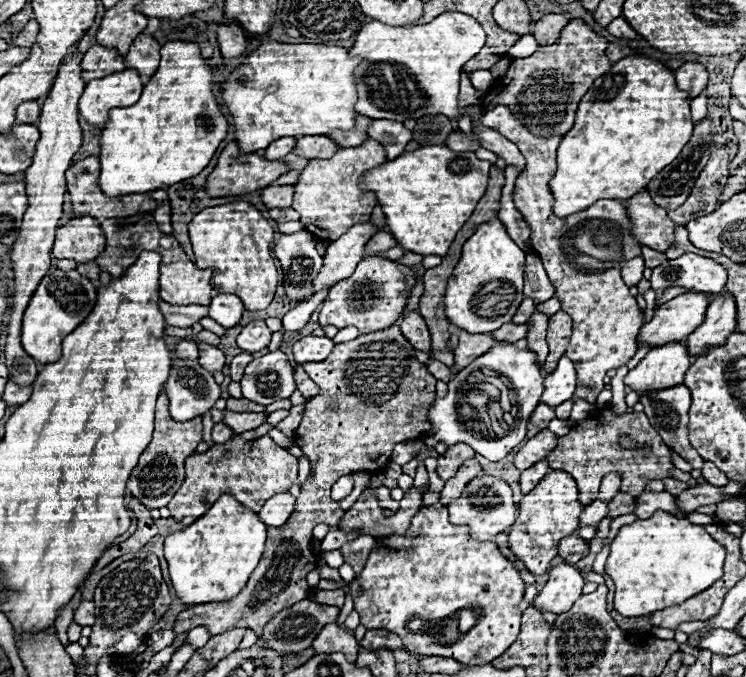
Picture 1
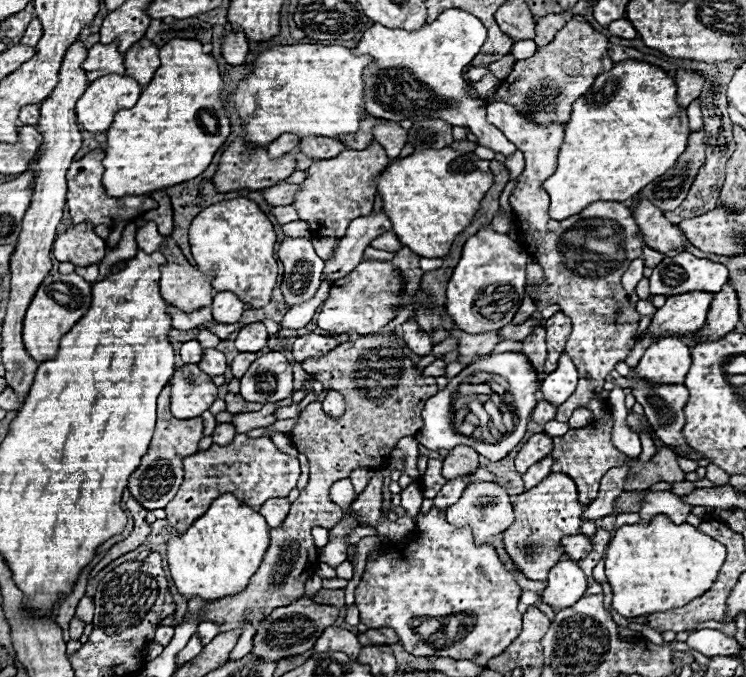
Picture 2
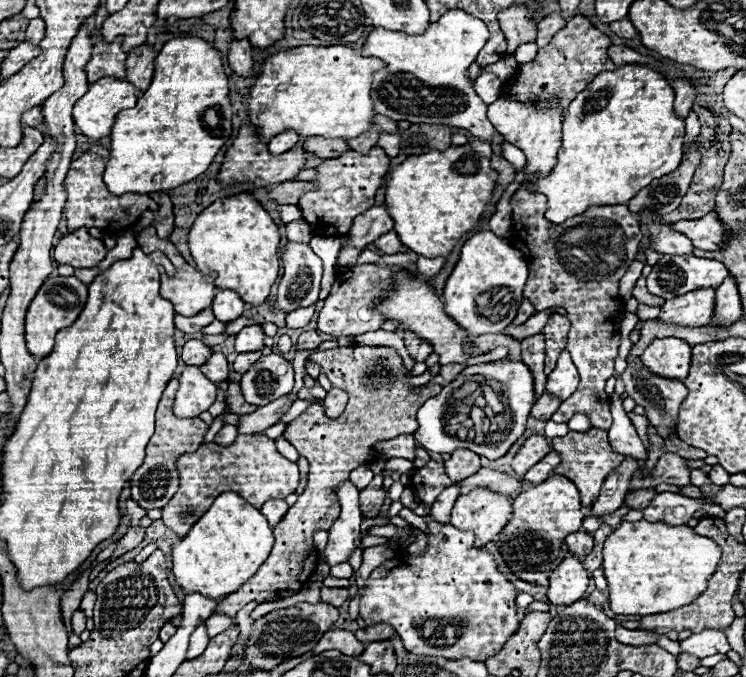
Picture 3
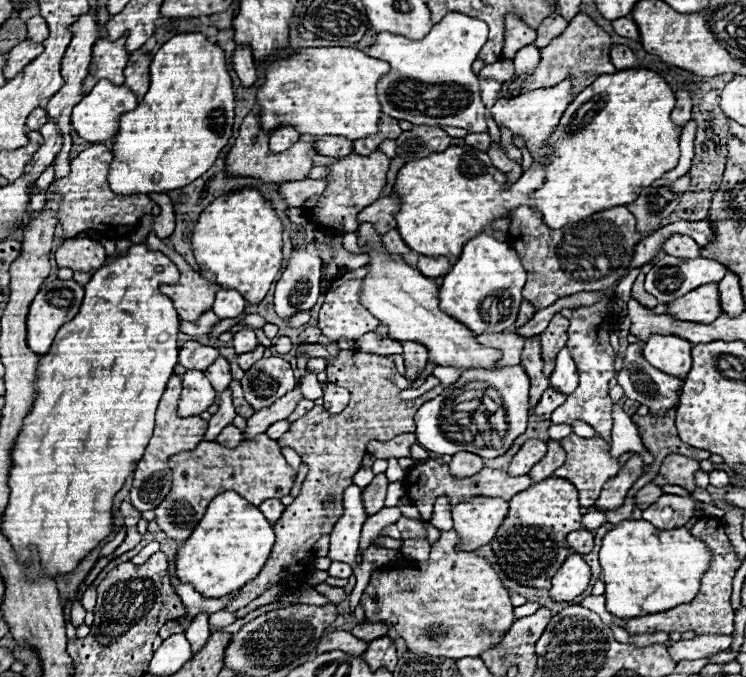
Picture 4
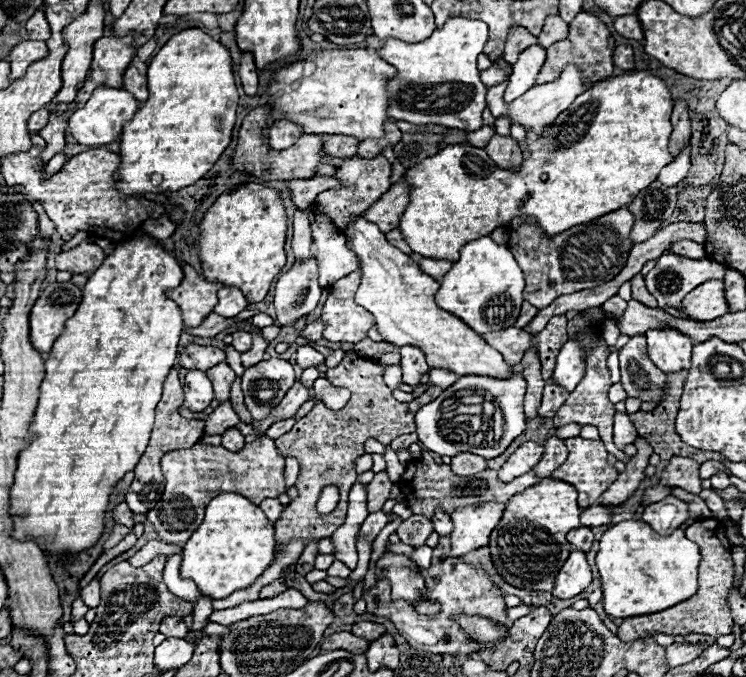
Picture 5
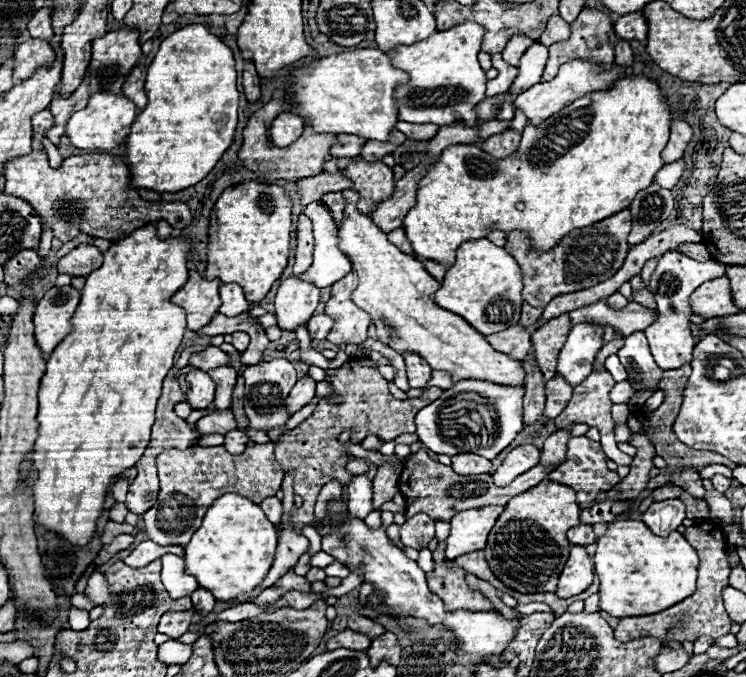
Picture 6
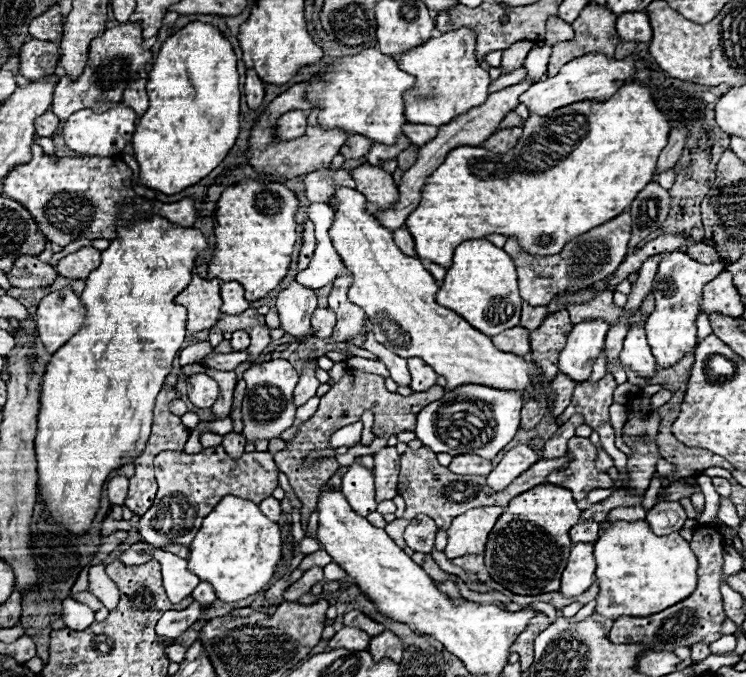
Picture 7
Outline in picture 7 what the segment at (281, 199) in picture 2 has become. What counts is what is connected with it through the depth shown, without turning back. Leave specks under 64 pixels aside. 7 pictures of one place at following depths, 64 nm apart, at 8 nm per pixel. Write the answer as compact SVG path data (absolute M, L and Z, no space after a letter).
M318 170L318 172L310 172L304 176L304 184L306 184L306 198L310 202L326 202L332 194L334 194L334 186L342 184L348 188L356 188L354 178L350 176L350 170Z

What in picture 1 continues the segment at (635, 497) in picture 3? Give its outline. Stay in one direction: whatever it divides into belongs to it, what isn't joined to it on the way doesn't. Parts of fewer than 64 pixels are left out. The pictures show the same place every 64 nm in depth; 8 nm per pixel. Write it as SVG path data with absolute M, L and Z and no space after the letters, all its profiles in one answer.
M618 492L616 494L616 498L612 498L612 502L610 502L610 518L616 518L616 516L622 516L622 514L630 514L630 512L634 512L634 508L636 508L636 502L634 502L634 498L630 496L630 494L622 494L622 492Z

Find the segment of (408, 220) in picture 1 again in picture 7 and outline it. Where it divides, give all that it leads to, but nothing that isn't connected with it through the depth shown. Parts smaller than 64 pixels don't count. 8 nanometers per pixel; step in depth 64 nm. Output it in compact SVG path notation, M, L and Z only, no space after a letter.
M628 84L628 86L622 86L622 90L618 90L612 98L608 98L606 102L576 102L576 104L568 104L564 108L558 108L546 116L536 116L536 114L530 114L528 120L524 122L522 126L522 136L518 138L516 146L504 154L494 154L486 148L472 148L472 146L460 146L460 148L454 148L454 152L450 152L444 160L444 164L440 164L432 174L430 178L426 180L426 186L424 186L424 194L422 194L422 202L420 206L408 216L406 220L406 228L414 234L414 242L416 242L416 254L422 258L422 260L432 260L434 264L440 264L444 268L450 268L452 266L452 258L454 258L454 250L456 246L460 246L464 240L478 240L478 238L484 238L488 234L504 234L504 236L514 236L518 240L518 244L522 246L524 252L528 254L540 254L540 256L552 256L552 254L560 254L564 250L564 246L582 236L584 232L588 232L590 228L594 226L600 226L604 222L610 222L612 218L616 218L618 214L622 214L630 204L632 200L638 196L638 192L642 192L646 188L646 184L652 180L654 176L654 170L656 170L656 162L658 162L658 156L662 152L662 148L666 146L666 140L668 140L668 132L670 132L670 126L664 118L664 114L654 106L654 100L652 100L652 94L650 90L646 90L644 86L640 84Z

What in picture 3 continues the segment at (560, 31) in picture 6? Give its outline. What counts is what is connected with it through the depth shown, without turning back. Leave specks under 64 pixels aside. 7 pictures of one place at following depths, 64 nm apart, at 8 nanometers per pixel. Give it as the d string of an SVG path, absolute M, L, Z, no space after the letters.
M556 12L548 14L546 18L542 18L542 20L538 22L538 38L536 38L536 44L538 44L540 48L546 46L546 44L554 38L554 34L560 32L564 26L566 26L566 20L564 20L560 14L556 14Z

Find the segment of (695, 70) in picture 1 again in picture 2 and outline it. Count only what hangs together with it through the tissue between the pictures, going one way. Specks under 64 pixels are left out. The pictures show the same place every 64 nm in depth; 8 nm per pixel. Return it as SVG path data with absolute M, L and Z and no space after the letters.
M680 70L676 74L676 88L678 88L678 106L688 108L688 104L696 100L702 90L702 76Z

